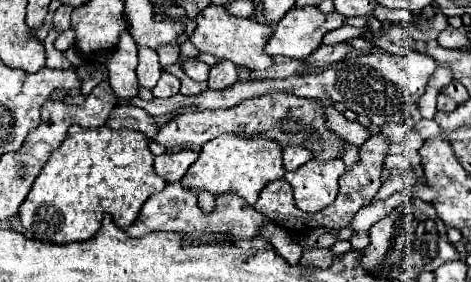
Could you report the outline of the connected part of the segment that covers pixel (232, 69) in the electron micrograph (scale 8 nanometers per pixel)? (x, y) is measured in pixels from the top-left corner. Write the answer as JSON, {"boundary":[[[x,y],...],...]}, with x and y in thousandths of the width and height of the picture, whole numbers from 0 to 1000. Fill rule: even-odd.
{"boundary":[[[467,213],[467,227],[446,248],[442,312],[446,319],[480,319],[484,305],[493,305],[501,291],[501,277],[505,277],[505,241],[484,213]]]}

